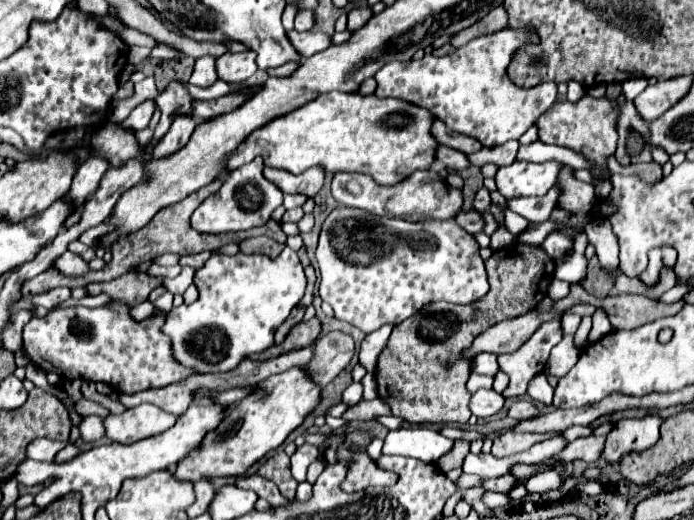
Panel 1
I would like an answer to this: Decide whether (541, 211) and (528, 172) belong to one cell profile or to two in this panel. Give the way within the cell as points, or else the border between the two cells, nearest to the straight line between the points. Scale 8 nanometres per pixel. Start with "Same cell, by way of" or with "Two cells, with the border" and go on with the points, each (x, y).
Two cells, with the border (507, 200), (514, 200), (533, 196), (544, 196), (555, 185), (556, 181)

